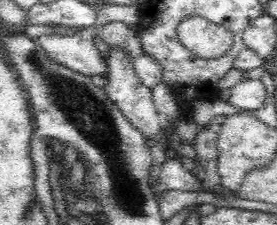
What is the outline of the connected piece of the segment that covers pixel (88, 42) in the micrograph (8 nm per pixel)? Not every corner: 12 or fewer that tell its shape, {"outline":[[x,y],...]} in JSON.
{"outline":[[99,28],[35,39],[54,62],[106,76],[94,45]]}

